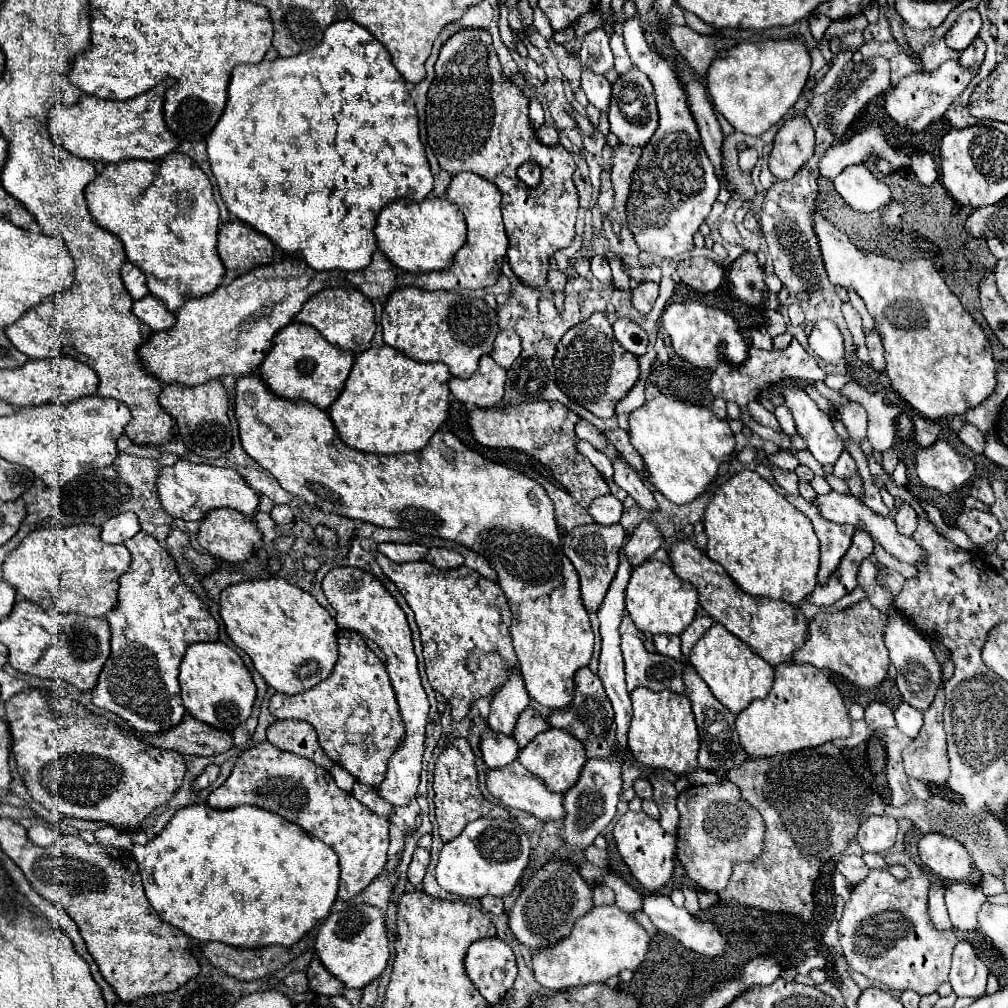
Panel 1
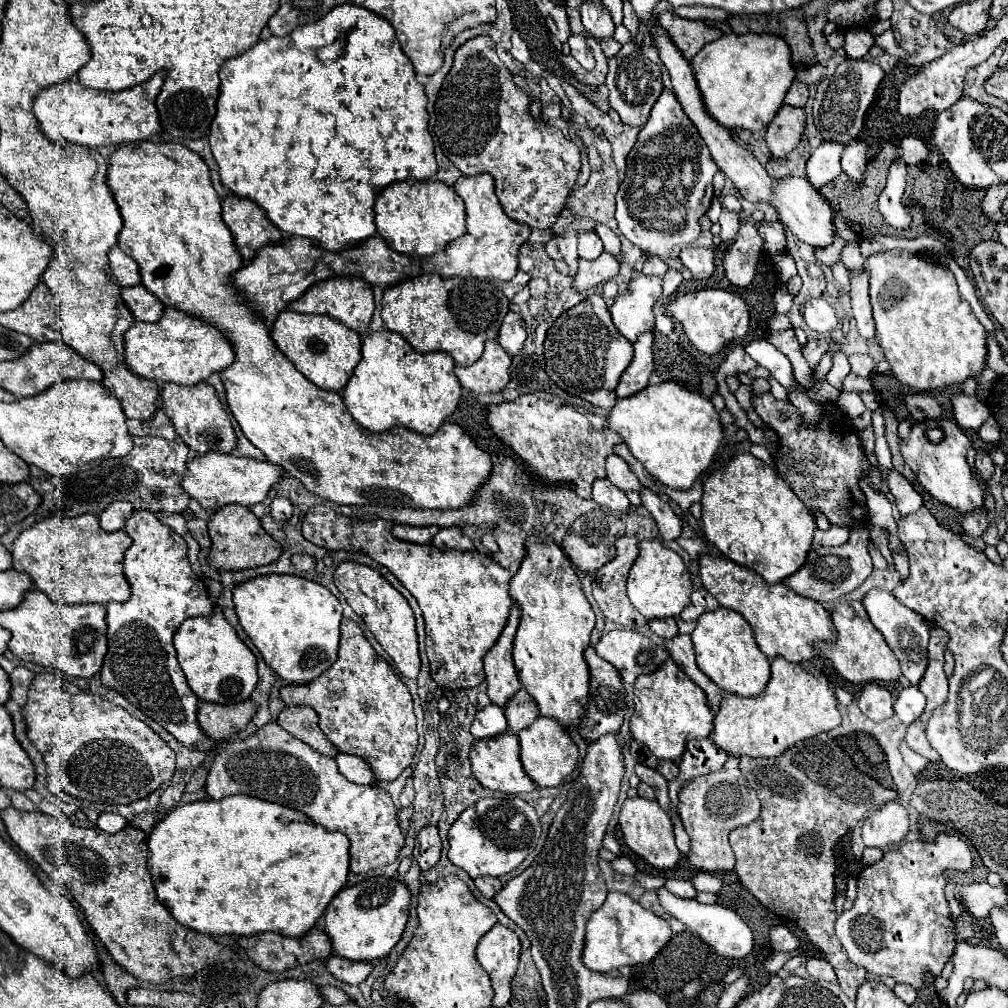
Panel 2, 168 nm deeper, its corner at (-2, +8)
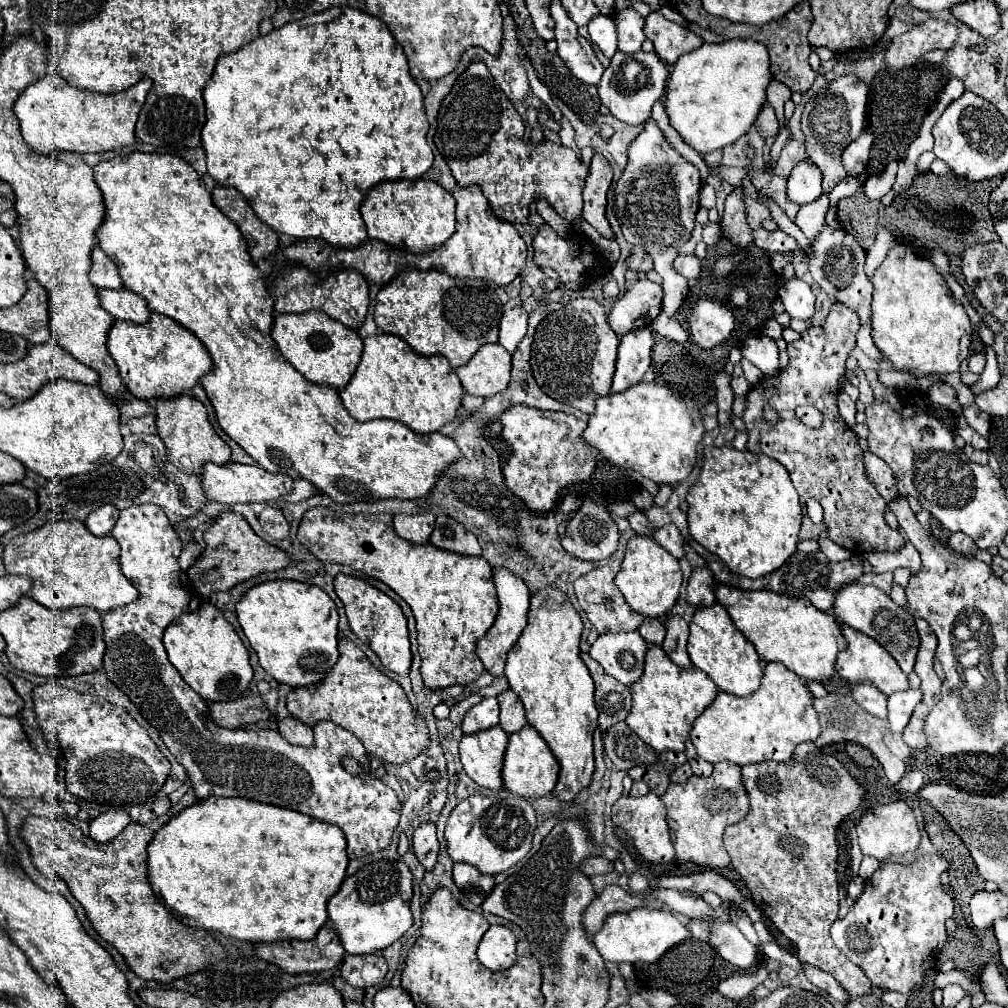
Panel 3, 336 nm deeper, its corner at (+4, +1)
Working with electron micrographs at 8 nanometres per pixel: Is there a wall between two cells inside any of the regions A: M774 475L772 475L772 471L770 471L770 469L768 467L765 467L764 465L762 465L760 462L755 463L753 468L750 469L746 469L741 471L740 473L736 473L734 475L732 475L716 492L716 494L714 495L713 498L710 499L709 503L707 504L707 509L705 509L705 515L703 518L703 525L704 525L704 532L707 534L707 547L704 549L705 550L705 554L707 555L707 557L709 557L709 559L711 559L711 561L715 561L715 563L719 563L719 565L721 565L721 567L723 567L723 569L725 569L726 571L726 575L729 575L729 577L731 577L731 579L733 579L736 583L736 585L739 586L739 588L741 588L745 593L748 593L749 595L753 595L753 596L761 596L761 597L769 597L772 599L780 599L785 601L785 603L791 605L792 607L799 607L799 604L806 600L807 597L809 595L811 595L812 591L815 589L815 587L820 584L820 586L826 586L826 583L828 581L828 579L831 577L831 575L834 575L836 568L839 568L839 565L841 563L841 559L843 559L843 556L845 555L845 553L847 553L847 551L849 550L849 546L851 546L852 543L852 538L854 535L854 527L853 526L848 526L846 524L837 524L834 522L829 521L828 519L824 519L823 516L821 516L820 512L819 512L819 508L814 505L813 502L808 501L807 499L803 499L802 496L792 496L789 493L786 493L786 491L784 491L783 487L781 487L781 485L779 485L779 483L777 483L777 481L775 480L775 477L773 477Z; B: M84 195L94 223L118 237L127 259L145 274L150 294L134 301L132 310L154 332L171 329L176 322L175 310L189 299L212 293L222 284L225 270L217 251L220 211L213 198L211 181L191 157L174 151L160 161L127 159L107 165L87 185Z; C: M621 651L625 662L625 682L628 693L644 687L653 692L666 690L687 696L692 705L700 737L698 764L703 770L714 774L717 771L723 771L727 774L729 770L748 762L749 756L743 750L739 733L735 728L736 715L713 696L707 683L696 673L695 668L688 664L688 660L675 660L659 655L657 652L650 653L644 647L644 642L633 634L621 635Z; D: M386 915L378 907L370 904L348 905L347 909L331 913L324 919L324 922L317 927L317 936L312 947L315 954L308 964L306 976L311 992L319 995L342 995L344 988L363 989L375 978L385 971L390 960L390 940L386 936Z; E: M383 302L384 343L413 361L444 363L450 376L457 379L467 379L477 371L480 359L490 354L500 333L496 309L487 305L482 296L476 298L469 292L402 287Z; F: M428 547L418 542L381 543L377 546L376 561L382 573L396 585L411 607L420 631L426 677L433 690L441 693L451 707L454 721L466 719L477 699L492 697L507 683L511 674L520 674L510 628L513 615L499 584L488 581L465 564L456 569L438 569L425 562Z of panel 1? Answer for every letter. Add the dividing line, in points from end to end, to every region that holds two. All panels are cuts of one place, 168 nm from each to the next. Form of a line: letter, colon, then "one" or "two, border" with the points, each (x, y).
A: two, border (752, 469), (810, 521), (820, 547), (817, 571), (818, 583)
B: two, border (149, 294), (156, 296), (173, 312)
C: two, border (691, 665), (683, 673), (684, 693)
D: two, border (315, 954), (318, 960), (344, 987)
E: one
F: two, border (377, 551), (397, 563), (424, 560)

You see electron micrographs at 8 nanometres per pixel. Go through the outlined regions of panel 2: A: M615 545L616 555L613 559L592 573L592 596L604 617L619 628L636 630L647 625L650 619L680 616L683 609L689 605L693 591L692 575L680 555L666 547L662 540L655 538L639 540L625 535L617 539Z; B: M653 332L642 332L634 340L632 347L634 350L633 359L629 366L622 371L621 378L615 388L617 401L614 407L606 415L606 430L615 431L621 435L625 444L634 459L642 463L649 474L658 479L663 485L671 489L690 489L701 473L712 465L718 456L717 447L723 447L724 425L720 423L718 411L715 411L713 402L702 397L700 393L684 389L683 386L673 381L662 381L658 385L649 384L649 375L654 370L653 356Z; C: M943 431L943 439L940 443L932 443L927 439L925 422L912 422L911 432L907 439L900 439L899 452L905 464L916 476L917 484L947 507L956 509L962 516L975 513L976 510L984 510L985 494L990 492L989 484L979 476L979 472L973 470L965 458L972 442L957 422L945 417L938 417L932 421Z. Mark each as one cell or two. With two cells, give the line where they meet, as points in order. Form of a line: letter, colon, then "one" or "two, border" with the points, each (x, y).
A: two, border (640, 540), (636, 545), (638, 553), (628, 569), (625, 591), (631, 604), (647, 620)
B: two, border (650, 384), (647, 384), (633, 394), (617, 398)
C: one

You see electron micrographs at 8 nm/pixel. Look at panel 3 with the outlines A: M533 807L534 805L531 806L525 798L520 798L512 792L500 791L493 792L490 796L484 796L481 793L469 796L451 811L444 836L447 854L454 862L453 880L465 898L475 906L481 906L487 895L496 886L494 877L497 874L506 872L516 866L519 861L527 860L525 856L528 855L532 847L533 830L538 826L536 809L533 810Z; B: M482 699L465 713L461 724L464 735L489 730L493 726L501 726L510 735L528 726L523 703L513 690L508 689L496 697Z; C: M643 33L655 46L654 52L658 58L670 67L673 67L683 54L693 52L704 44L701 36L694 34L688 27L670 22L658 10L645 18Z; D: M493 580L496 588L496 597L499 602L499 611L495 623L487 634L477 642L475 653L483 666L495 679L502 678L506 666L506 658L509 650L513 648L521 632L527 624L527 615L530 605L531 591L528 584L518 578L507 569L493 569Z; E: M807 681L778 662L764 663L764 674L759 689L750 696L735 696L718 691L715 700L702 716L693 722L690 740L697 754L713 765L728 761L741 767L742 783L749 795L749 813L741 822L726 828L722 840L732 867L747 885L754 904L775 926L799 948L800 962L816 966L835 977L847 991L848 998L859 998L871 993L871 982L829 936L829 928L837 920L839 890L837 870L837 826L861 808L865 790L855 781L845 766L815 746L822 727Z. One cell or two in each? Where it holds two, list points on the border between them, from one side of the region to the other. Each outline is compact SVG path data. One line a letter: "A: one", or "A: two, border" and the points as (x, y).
A: two, border (454, 863), (463, 862), (474, 865), (482, 873), (493, 877)
B: two, border (496, 697), (499, 708), (498, 725)
C: one
D: one
E: two, border (813, 742), (810, 740), (799, 743), (784, 762), (767, 759), (746, 763), (741, 767)

